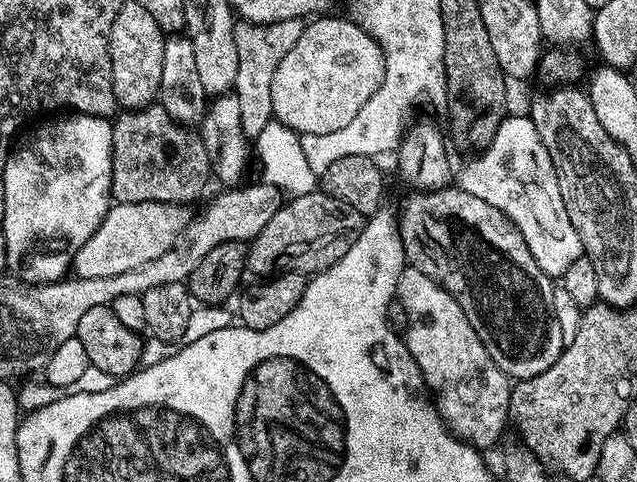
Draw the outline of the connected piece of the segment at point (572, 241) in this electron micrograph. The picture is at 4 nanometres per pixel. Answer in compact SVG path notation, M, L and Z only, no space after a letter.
M505 117L489 145L478 153L481 155L462 168L460 189L479 196L479 200L487 200L491 208L502 210L521 235L539 247L535 253L537 264L564 267L578 253L581 237L575 232L575 224L571 224L571 216L567 216L567 208L563 208L557 169L551 164L551 156L547 156L547 148L543 148L537 126L532 120L512 118Z

